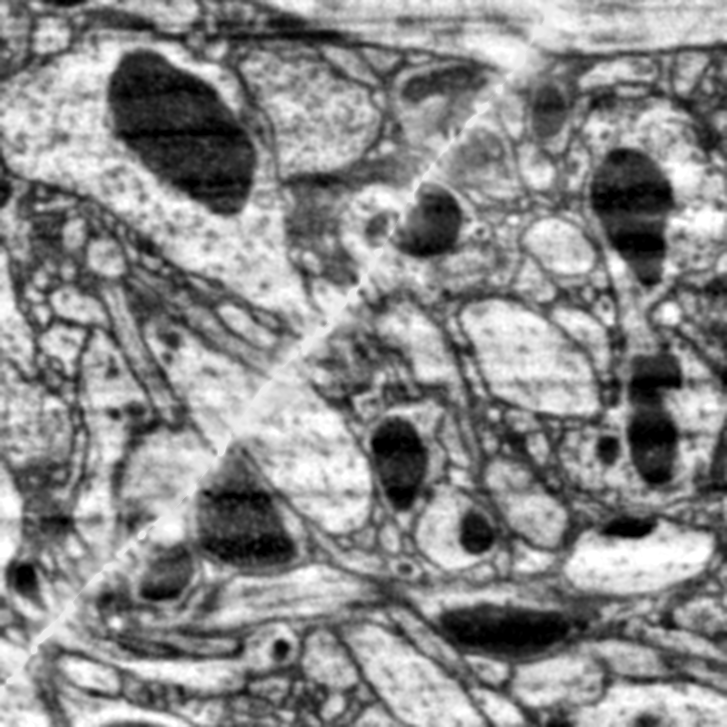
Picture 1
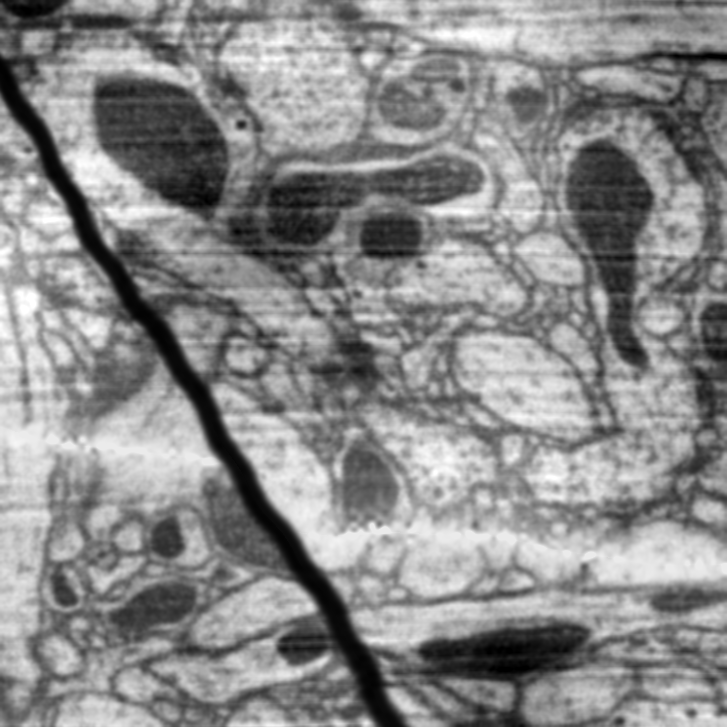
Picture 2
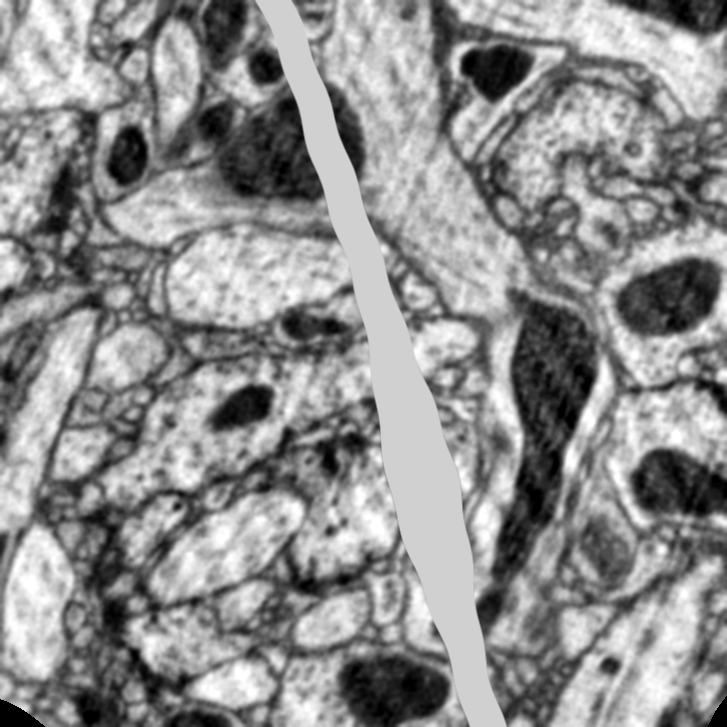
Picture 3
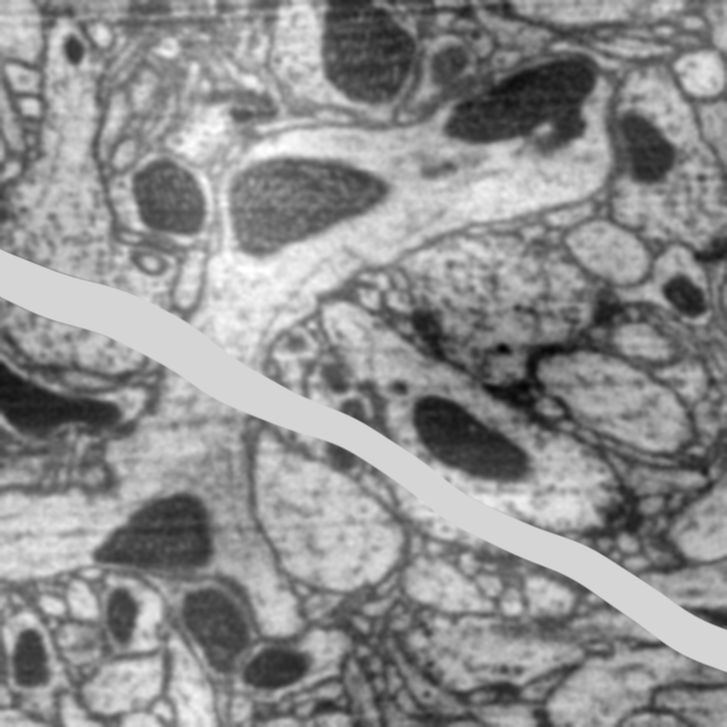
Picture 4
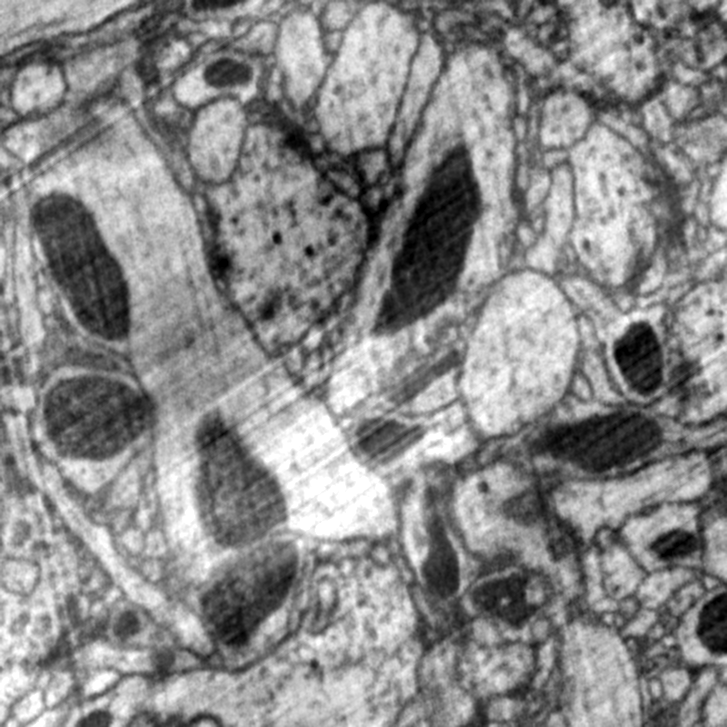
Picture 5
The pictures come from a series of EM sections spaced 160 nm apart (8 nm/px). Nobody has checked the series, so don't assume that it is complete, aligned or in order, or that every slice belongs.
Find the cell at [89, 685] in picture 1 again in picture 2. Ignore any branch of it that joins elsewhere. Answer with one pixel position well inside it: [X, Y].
[134, 684]

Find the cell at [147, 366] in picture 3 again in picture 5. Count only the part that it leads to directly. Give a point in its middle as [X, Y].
[560, 212]

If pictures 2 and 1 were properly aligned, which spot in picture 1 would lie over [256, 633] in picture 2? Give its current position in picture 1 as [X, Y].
[230, 635]

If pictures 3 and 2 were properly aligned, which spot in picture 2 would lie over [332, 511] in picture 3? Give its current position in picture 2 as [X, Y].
[478, 317]

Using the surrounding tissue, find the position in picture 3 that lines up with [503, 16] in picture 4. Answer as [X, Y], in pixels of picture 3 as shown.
[629, 619]

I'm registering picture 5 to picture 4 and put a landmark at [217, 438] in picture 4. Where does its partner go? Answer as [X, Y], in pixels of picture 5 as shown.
[444, 486]

